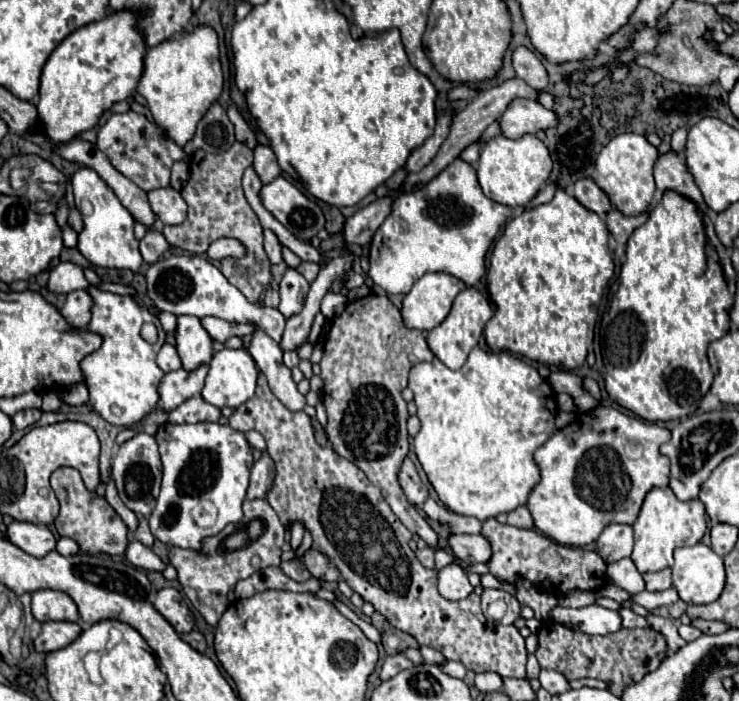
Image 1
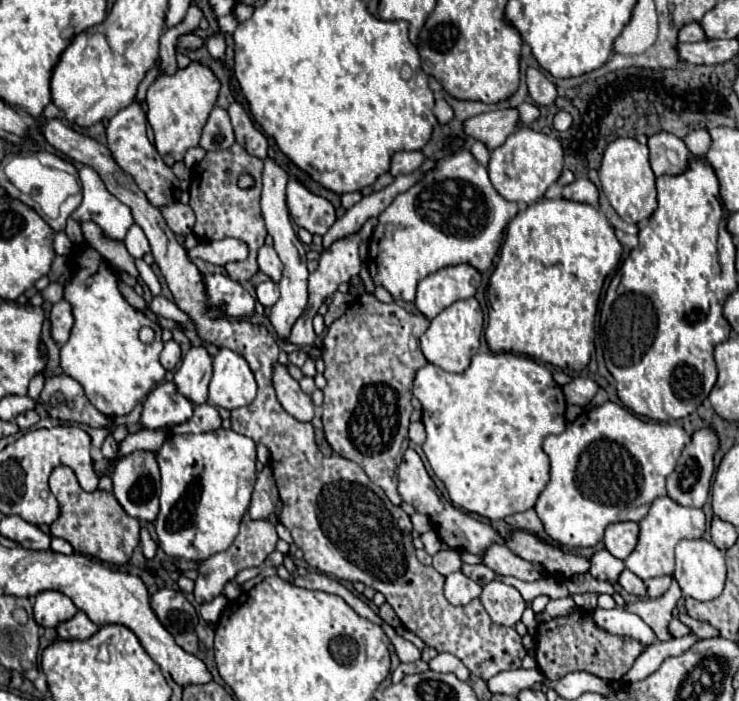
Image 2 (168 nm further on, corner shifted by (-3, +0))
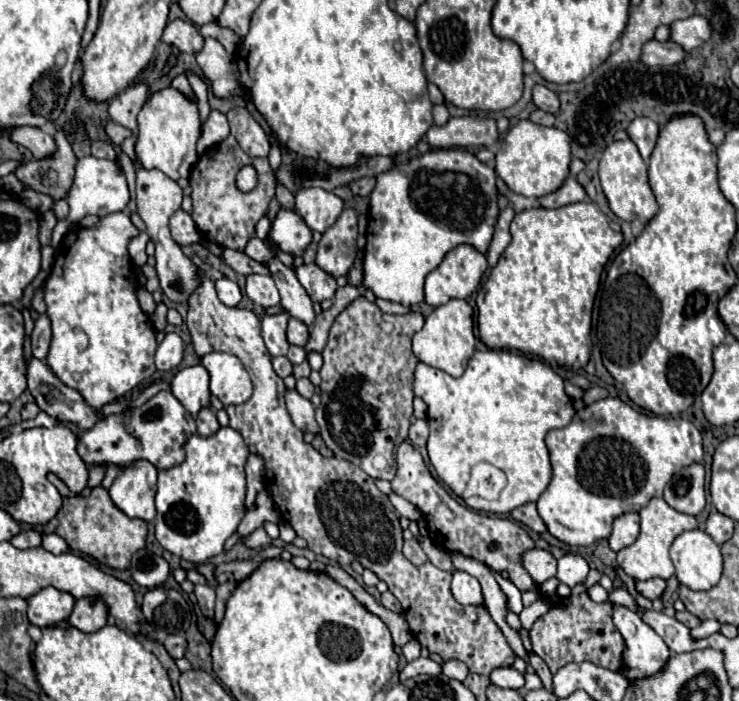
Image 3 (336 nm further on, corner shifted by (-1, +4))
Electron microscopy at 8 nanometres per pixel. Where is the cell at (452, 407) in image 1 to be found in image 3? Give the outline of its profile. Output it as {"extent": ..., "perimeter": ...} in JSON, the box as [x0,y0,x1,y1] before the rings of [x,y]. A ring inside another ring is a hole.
{"extent":[414,351,574,515],"perimeter":[[[476,351],[464,371],[462,377],[452,377],[442,369],[430,367],[426,363],[418,363],[414,371],[414,395],[420,397],[428,405],[428,457],[434,465],[438,477],[462,498],[464,503],[476,511],[504,515],[512,509],[536,501],[550,483],[550,459],[546,451],[544,437],[550,429],[566,427],[574,417],[572,399],[564,393],[564,381],[558,373],[550,369],[548,363],[532,357],[524,357],[516,351]],[[490,463],[506,473],[506,487],[500,491],[498,499],[487,499],[480,495],[468,493],[468,481],[474,465]]]}

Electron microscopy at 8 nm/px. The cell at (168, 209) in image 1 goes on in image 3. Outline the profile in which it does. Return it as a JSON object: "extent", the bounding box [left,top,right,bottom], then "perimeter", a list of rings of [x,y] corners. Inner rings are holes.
{"extent":[170,209,200,245],"perimeter":[[[178,209],[172,217],[170,217],[170,233],[174,237],[174,241],[178,245],[188,245],[188,243],[196,243],[200,239],[200,233],[196,229],[196,223],[192,221],[190,213]]]}

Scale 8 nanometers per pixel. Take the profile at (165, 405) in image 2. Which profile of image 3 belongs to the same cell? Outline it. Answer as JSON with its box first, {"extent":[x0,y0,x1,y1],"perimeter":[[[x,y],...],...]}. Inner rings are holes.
{"extent":[78,391,196,471],"perimeter":[[[160,391],[142,407],[130,409],[120,415],[108,415],[104,421],[96,423],[96,427],[84,431],[82,439],[78,441],[78,451],[88,465],[116,463],[120,467],[126,467],[132,459],[148,459],[158,471],[162,471],[184,461],[182,443],[184,439],[188,439],[188,435],[194,433],[196,423],[192,415],[170,391]]]}

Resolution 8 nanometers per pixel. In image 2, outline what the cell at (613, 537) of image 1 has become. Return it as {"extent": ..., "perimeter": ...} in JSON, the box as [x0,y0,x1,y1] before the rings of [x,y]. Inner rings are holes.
{"extent":[604,521,638,559],"perimeter":[[[624,521],[624,523],[612,523],[608,529],[606,529],[606,535],[604,535],[604,545],[606,549],[618,557],[618,559],[626,559],[634,547],[638,543],[638,523],[634,521]]]}

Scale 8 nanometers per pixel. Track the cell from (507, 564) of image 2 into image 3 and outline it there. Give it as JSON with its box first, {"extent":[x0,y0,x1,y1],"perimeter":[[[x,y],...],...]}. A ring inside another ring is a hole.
{"extent":[522,549,556,585],"perimeter":[[[530,549],[522,553],[522,567],[538,585],[556,575],[556,559],[542,549]]]}

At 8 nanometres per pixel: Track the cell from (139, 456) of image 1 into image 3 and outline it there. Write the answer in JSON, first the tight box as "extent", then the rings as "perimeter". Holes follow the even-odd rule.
{"extent":[110,459,156,521],"perimeter":[[[136,459],[124,467],[110,487],[110,497],[128,517],[152,521],[156,517],[156,467],[146,459]]]}

